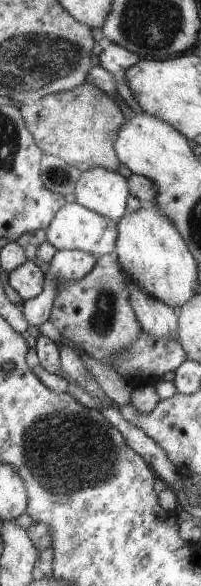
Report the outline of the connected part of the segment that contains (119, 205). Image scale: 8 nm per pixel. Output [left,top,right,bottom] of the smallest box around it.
[74,166,130,221]

